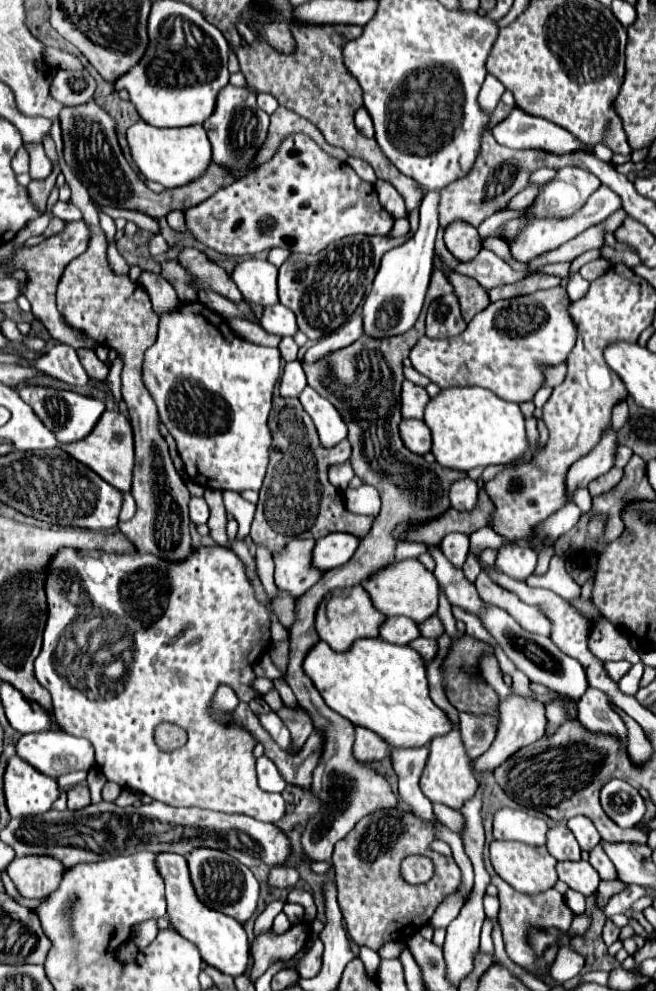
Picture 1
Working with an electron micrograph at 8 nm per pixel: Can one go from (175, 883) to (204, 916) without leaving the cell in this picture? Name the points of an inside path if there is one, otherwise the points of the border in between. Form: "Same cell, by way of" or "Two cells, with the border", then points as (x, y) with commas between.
Same cell, by way of (195, 909)

